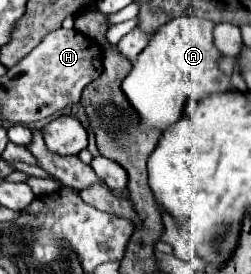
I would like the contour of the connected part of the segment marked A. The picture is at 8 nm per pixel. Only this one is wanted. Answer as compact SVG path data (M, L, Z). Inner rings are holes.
M178 17L152 33L146 49L136 57L132 71L122 83L126 97L144 121L144 127L164 131L182 117L186 101L200 101L204 95L230 91L230 79L216 67L220 57L212 43L214 23L200 17Z

